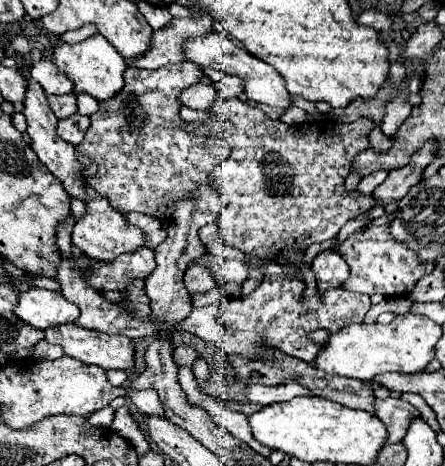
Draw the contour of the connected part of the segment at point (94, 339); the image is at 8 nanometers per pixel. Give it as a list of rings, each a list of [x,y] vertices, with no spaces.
[[[67,323],[61,327],[47,329],[45,341],[61,345],[65,349],[65,355],[75,357],[75,359],[83,361],[85,365],[99,365],[103,369],[121,369],[121,371],[133,369],[133,365],[135,365],[135,345],[125,335],[107,335],[107,333],[77,327],[75,323]]]

